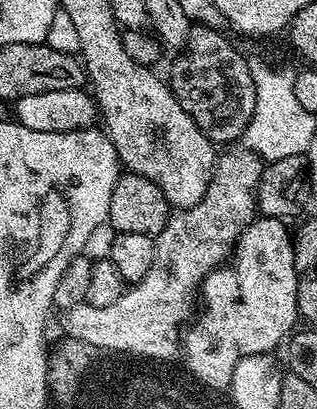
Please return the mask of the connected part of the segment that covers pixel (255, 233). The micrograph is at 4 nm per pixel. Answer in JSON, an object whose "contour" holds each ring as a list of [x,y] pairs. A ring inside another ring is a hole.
{"contour":[[[254,218],[244,229],[244,233],[240,233],[233,255],[222,266],[208,273],[208,277],[202,282],[200,310],[181,336],[180,355],[181,358],[186,358],[185,370],[211,392],[222,393],[229,388],[232,373],[244,357],[268,355],[275,350],[273,347],[281,348],[287,336],[295,330],[294,322],[299,322],[294,235],[286,227],[289,226],[280,219]]]}

